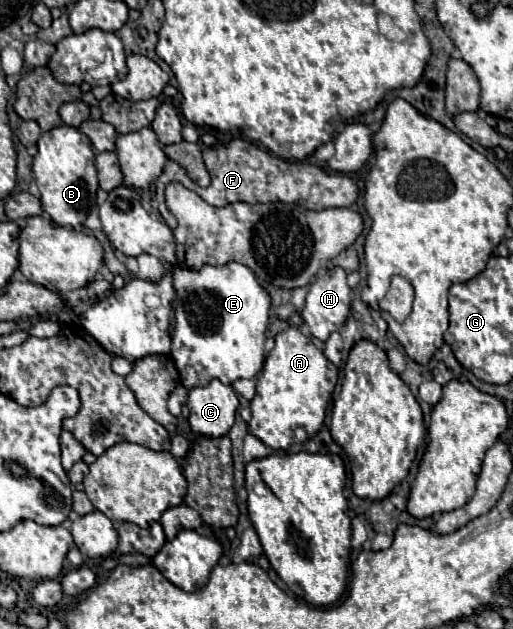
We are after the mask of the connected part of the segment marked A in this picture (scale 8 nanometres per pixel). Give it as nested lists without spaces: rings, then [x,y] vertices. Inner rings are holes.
[[[288,327],[276,335],[276,345],[264,361],[264,371],[250,403],[250,433],[254,433],[254,437],[274,451],[288,451],[304,445],[322,427],[336,381],[338,369],[324,357],[320,349],[316,349],[312,339],[304,337],[298,327]]]

